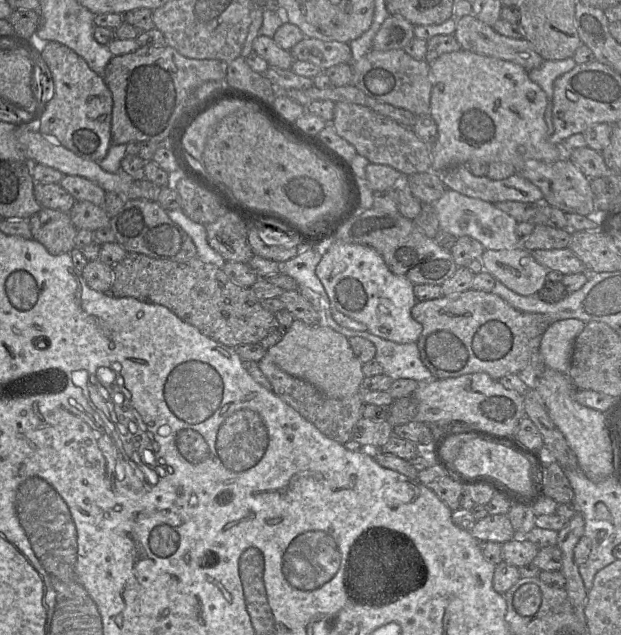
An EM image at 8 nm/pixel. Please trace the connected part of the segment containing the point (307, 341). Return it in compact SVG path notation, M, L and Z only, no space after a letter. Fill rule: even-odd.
M294 319L281 341L269 348L264 357L331 398L344 398L359 392L365 378L363 364L355 356L348 338L327 326L307 325L298 319Z

